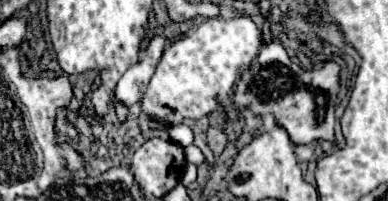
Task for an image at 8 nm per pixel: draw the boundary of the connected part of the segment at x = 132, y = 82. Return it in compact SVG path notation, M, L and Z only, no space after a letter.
M160 34L152 36L146 46L144 58L138 64L134 64L132 68L128 68L124 72L124 76L118 80L116 98L122 100L126 106L140 102L140 98L144 96L144 90L146 90L152 74L156 72L156 66L160 64L164 44L166 44L164 36L160 36Z

